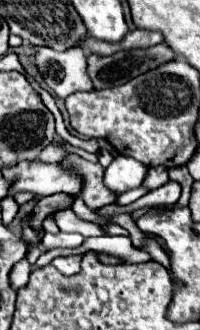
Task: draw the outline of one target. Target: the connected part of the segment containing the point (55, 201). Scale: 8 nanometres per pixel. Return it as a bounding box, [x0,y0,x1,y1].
[31,193,73,239]

